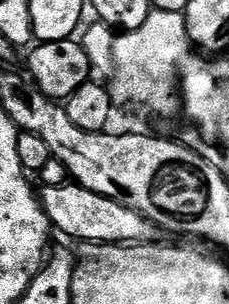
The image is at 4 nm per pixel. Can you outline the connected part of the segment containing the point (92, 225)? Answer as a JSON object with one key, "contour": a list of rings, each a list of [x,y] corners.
{"contour":[[[76,184],[63,186],[41,186],[39,190],[41,206],[49,218],[54,231],[62,230],[69,238],[78,238],[81,244],[153,244],[158,241],[159,228],[139,212],[119,204],[116,198],[99,196]]]}

